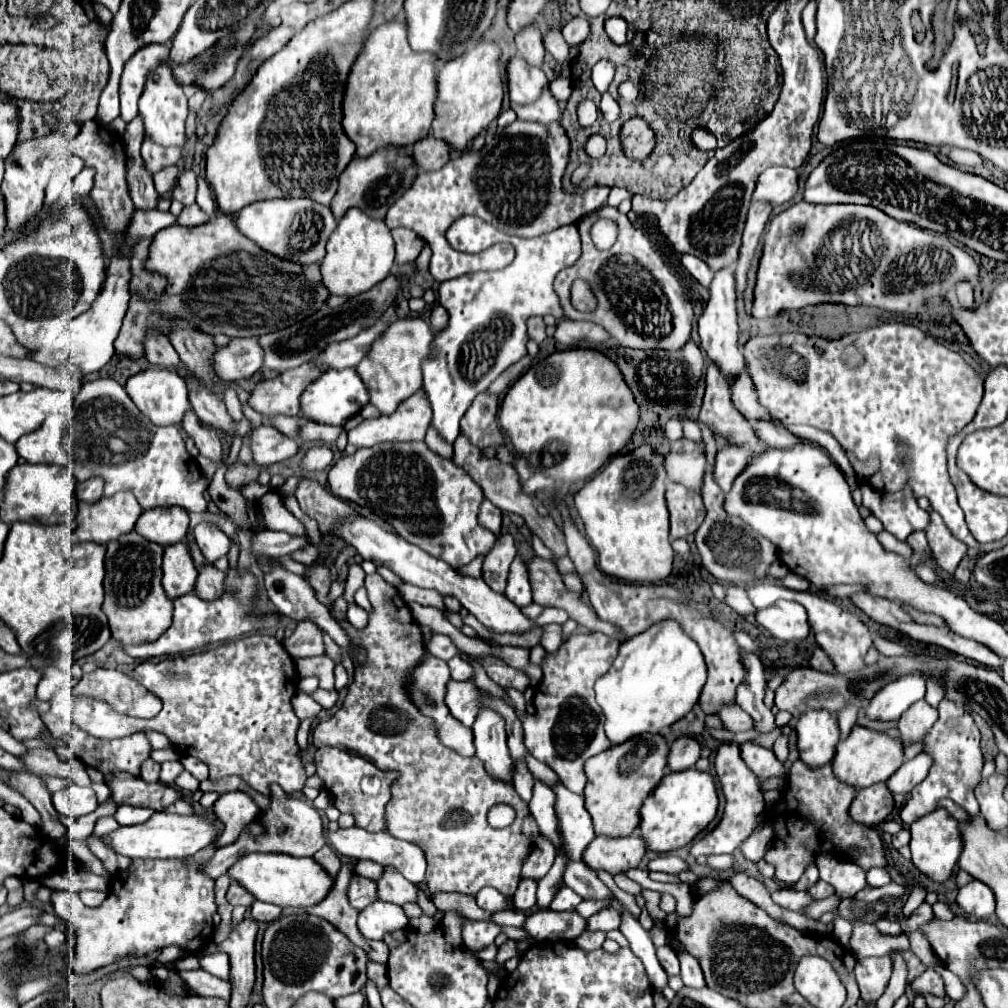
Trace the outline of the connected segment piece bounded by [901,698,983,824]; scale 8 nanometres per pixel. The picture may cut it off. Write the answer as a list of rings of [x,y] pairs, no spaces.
[[[947,698],[941,700],[937,710],[939,710],[939,720],[933,724],[933,730],[929,730],[929,738],[925,738],[925,752],[933,754],[935,764],[933,770],[929,770],[927,778],[917,788],[913,788],[909,800],[905,802],[901,810],[903,824],[913,824],[915,820],[931,814],[937,808],[937,802],[943,798],[953,800],[971,816],[979,814],[979,802],[973,794],[973,788],[981,780],[981,768],[983,768],[979,730],[971,714]]]

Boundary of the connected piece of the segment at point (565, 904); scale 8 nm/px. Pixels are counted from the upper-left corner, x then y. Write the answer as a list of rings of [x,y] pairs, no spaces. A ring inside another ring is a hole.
[[[563,886],[559,888],[559,892],[555,892],[557,896],[551,902],[553,910],[575,910],[575,906],[581,902],[581,896],[577,896],[571,888]]]

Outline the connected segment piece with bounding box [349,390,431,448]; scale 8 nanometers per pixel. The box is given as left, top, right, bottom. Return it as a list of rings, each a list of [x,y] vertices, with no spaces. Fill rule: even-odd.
[[[415,392],[413,396],[409,396],[405,402],[401,402],[401,406],[397,406],[397,410],[393,414],[387,416],[379,416],[379,418],[369,418],[363,420],[357,428],[349,430],[349,444],[363,448],[363,446],[375,446],[381,442],[413,442],[413,440],[423,440],[425,432],[429,428],[429,402],[425,402],[425,394]]]

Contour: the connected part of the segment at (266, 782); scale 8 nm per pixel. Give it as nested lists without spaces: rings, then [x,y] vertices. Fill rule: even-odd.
[[[241,636],[231,642],[223,642],[213,650],[205,652],[195,652],[195,654],[179,654],[179,656],[169,656],[165,660],[149,660],[141,662],[133,678],[143,684],[147,690],[153,690],[163,702],[163,710],[149,720],[141,718],[131,718],[125,714],[115,712],[107,702],[101,698],[91,698],[91,696],[79,696],[73,704],[73,722],[85,730],[87,734],[95,738],[125,738],[135,732],[143,730],[155,730],[165,734],[173,746],[177,748],[179,754],[191,754],[203,760],[209,770],[211,770],[211,780],[221,780],[227,776],[237,774],[245,784],[249,784],[253,790],[269,796],[271,794],[271,784],[279,784],[287,794],[299,794],[305,788],[307,774],[305,766],[299,754],[299,746],[295,740],[297,728],[299,728],[299,718],[295,716],[291,708],[291,698],[297,692],[299,686],[299,676],[297,668],[293,664],[293,658],[287,654],[281,642],[277,642],[273,636]],[[169,672],[177,672],[179,678],[169,678]]]

